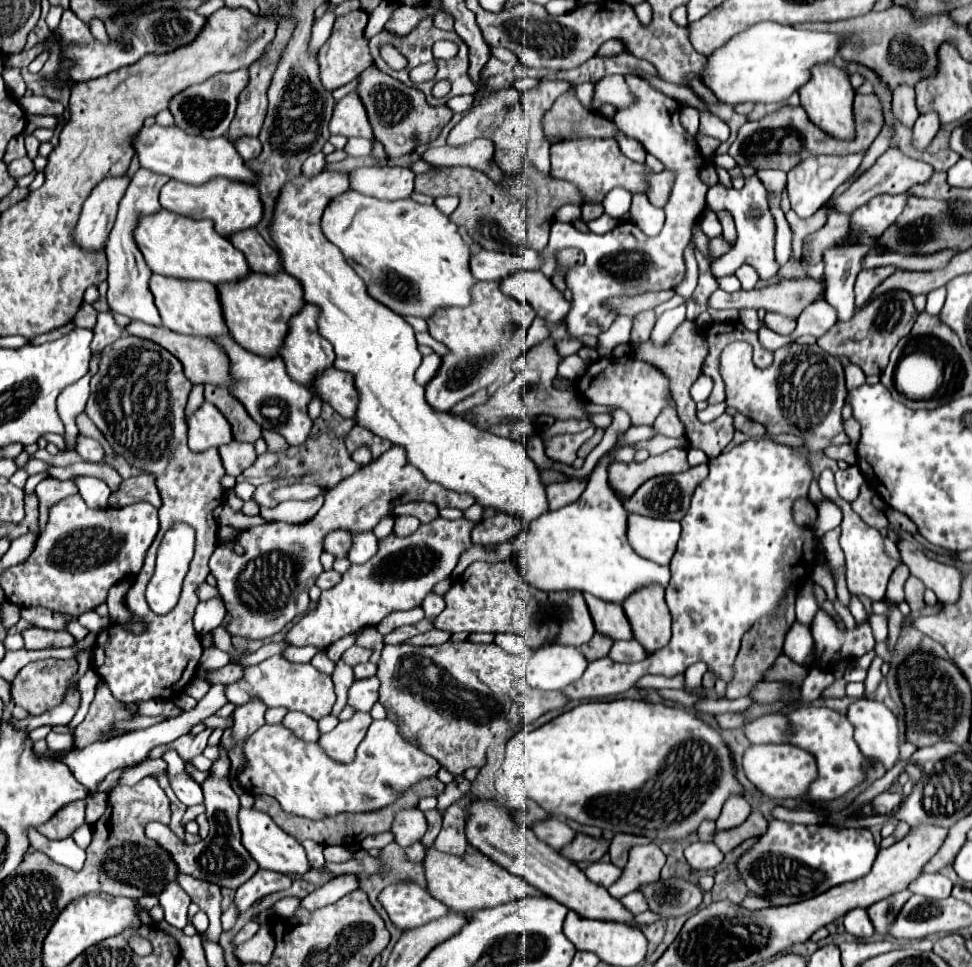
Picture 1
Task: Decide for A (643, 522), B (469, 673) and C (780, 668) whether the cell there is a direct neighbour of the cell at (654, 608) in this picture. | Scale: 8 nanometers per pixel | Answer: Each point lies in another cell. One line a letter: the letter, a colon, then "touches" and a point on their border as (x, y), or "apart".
A: apart
B: apart
C: apart

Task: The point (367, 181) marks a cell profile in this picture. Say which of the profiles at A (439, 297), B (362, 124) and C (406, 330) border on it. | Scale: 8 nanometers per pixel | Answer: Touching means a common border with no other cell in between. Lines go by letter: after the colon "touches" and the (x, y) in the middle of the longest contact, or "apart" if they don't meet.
A: touches (377, 197)
B: apart
C: touches (348, 180)

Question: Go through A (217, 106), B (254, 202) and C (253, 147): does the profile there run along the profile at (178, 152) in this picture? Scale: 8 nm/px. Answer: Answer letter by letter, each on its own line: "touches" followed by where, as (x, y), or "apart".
A: touches (197, 135)
B: touches (210, 180)
C: touches (238, 153)

